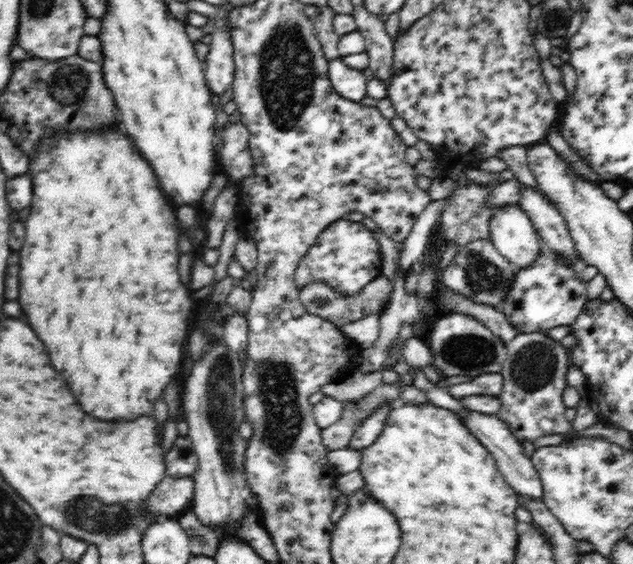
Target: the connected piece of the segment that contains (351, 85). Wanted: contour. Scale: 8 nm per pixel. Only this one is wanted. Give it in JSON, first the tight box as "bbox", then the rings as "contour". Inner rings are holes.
{"bbox":[328,58,368,102],"contour":[[[341,58],[328,60],[328,76],[341,97],[360,102],[366,96],[368,81],[365,75],[362,71],[351,69]]]}

